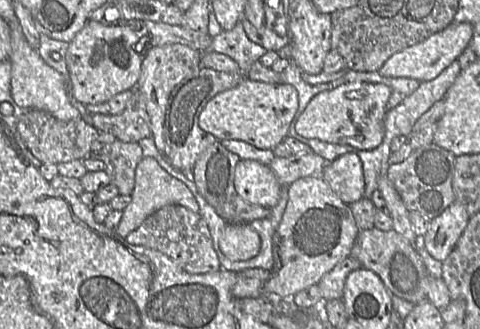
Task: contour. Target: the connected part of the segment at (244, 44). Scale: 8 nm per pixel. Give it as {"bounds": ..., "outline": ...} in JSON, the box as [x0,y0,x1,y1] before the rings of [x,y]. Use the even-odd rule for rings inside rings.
{"bounds":[208,23,267,76],"outline":[[[240,23],[235,28],[214,36],[208,51],[229,56],[238,63],[240,72],[244,76],[250,65],[258,62],[267,52],[265,48],[248,39]]]}

